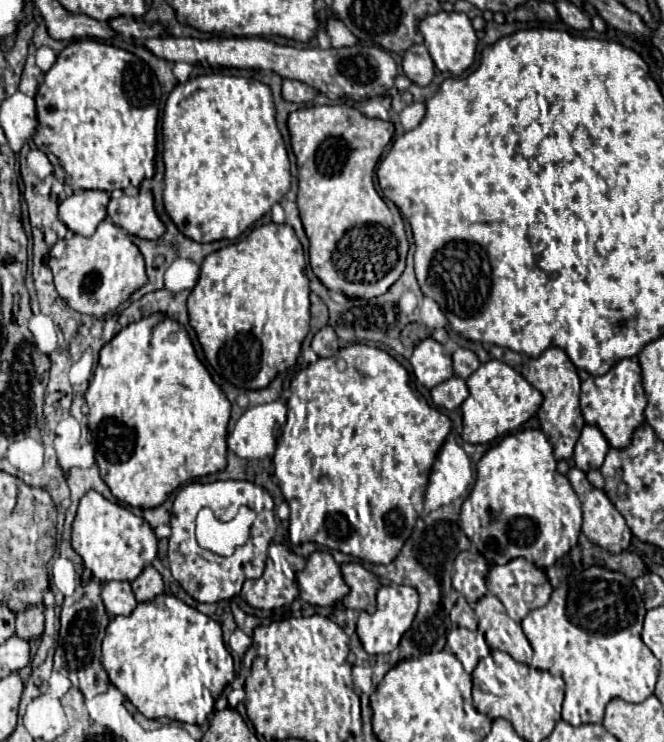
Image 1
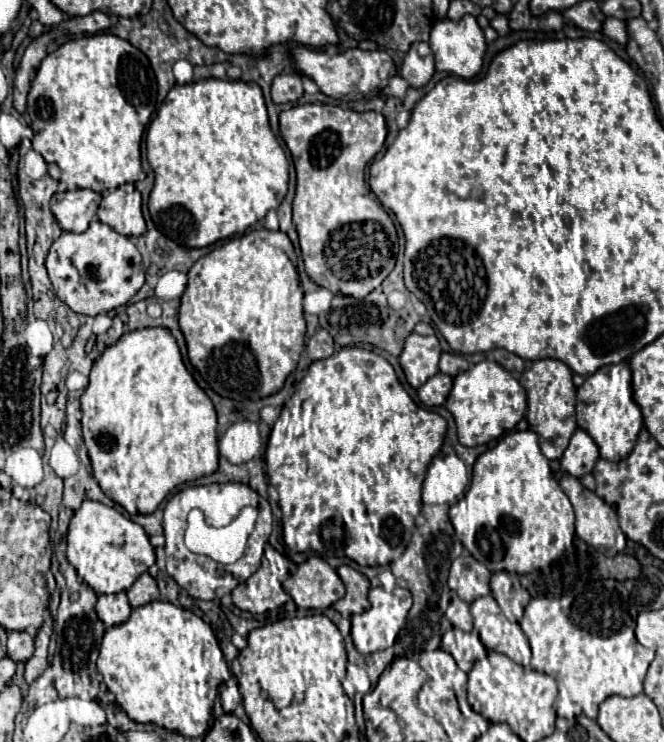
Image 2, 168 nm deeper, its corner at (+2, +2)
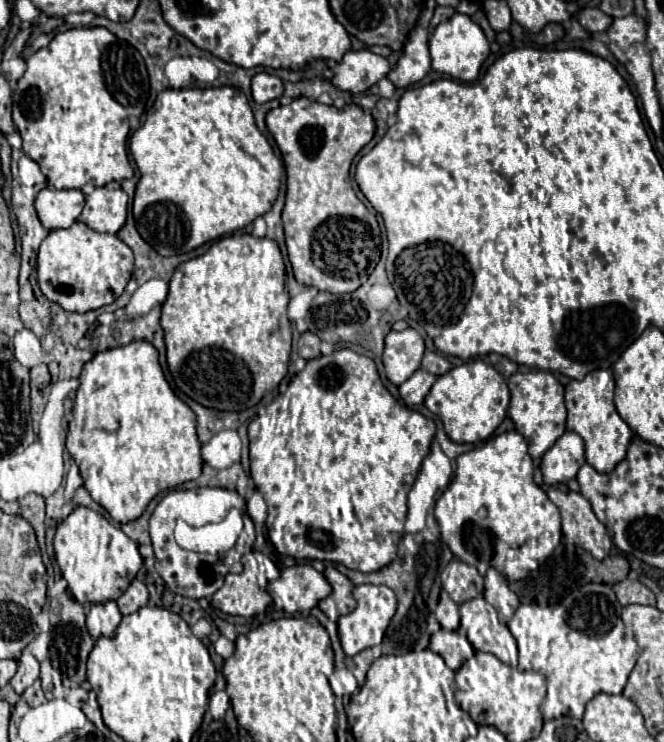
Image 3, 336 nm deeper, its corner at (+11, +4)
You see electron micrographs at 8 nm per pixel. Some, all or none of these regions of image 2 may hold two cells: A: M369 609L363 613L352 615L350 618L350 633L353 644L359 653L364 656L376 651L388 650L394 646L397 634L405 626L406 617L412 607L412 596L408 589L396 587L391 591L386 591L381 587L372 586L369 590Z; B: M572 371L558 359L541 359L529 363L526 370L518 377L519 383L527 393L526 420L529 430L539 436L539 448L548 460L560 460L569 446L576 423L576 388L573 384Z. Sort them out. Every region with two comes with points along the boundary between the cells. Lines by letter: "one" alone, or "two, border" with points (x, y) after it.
A: one
B: one

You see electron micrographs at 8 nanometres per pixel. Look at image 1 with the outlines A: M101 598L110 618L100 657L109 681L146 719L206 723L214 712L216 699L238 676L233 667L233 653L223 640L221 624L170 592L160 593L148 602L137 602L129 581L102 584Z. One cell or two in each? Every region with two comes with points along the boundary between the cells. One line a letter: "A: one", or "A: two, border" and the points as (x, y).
A: two, border (138, 602), (128, 614), (116, 614), (110, 618)

